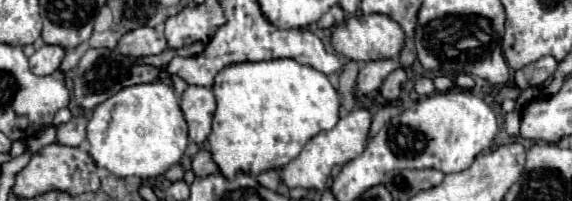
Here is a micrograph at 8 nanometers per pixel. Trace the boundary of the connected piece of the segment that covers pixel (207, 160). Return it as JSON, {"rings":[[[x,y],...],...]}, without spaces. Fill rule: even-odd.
{"rings":[[[206,149],[198,151],[196,157],[194,157],[194,161],[192,161],[192,171],[196,173],[196,177],[204,177],[204,175],[208,177],[208,175],[216,173],[218,171],[218,165],[214,163],[212,153],[206,151]]]}

